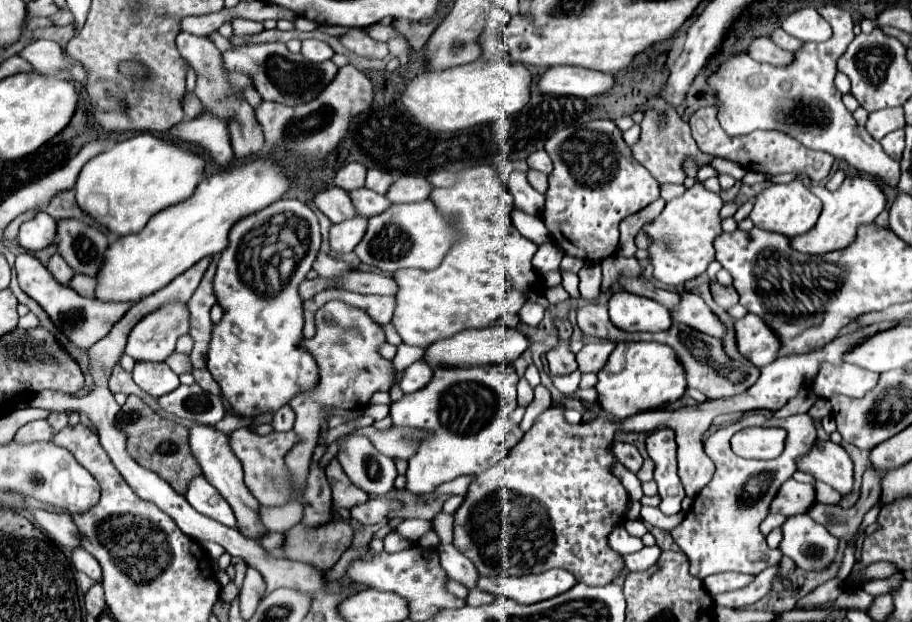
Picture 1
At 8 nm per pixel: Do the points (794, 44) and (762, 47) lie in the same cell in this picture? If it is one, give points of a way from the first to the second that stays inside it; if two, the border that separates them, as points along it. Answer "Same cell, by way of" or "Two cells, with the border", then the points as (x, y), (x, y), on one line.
Two cells, with the border (769, 36), (769, 38), (776, 45), (778, 45), (778, 47), (781, 47), (786, 51), (791, 51), (795, 54)

